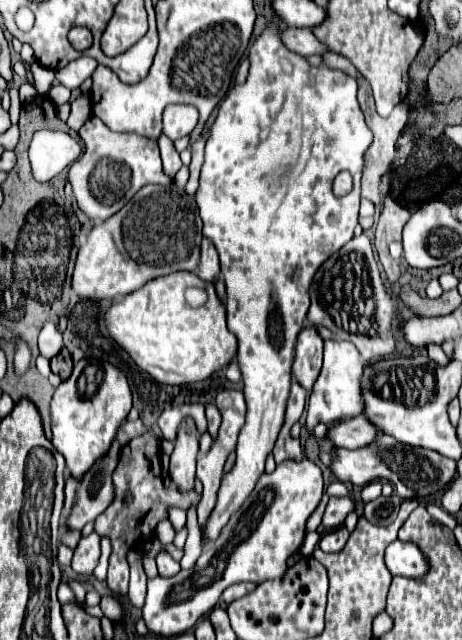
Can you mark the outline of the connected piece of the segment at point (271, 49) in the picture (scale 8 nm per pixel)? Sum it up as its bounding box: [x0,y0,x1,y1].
[195,22,373,544]

